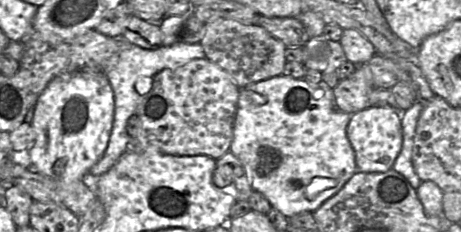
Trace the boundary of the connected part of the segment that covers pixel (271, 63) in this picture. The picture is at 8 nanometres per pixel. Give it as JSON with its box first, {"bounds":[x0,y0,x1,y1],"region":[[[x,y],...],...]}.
{"bounds":[199,18,286,88],"region":[[[218,18],[205,24],[199,44],[205,58],[229,74],[243,88],[248,84],[282,75],[286,45],[258,25],[246,25],[231,19]]]}

